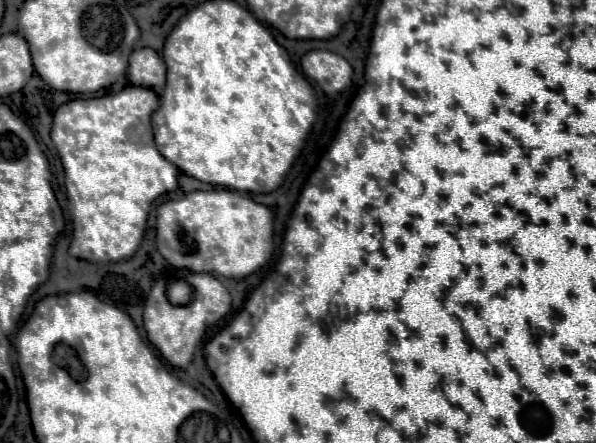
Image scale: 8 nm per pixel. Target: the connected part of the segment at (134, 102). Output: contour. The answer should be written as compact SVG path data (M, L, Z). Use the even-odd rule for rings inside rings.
M128 85L118 93L108 93L94 99L74 99L60 105L54 113L50 137L54 147L58 149L66 173L64 185L68 195L68 213L74 225L73 239L68 249L72 257L90 263L130 259L136 253L144 235L144 225L152 201L178 187L178 169L170 161L166 161L154 145L150 117L156 107L158 95L154 91Z

